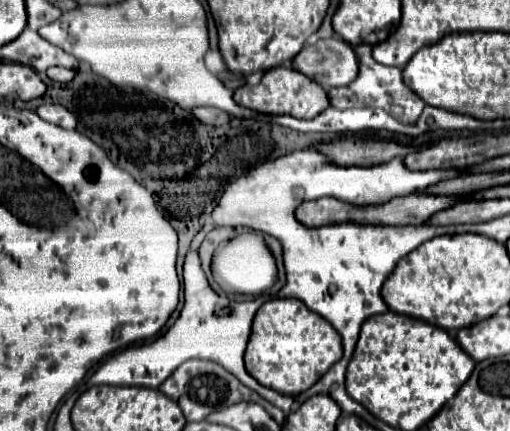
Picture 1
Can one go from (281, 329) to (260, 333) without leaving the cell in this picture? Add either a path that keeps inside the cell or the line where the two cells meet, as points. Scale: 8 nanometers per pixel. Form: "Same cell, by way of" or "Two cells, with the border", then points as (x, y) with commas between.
Same cell, by way of (295, 332), (290, 342), (271, 338), (262, 334)

